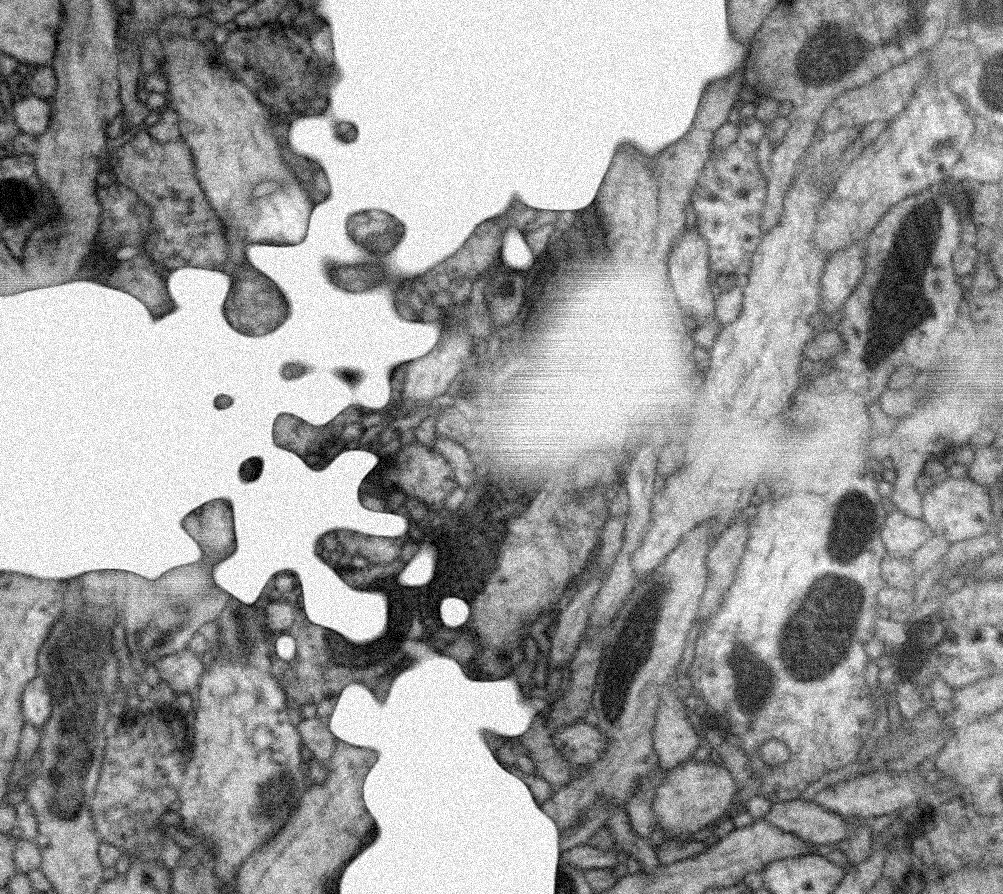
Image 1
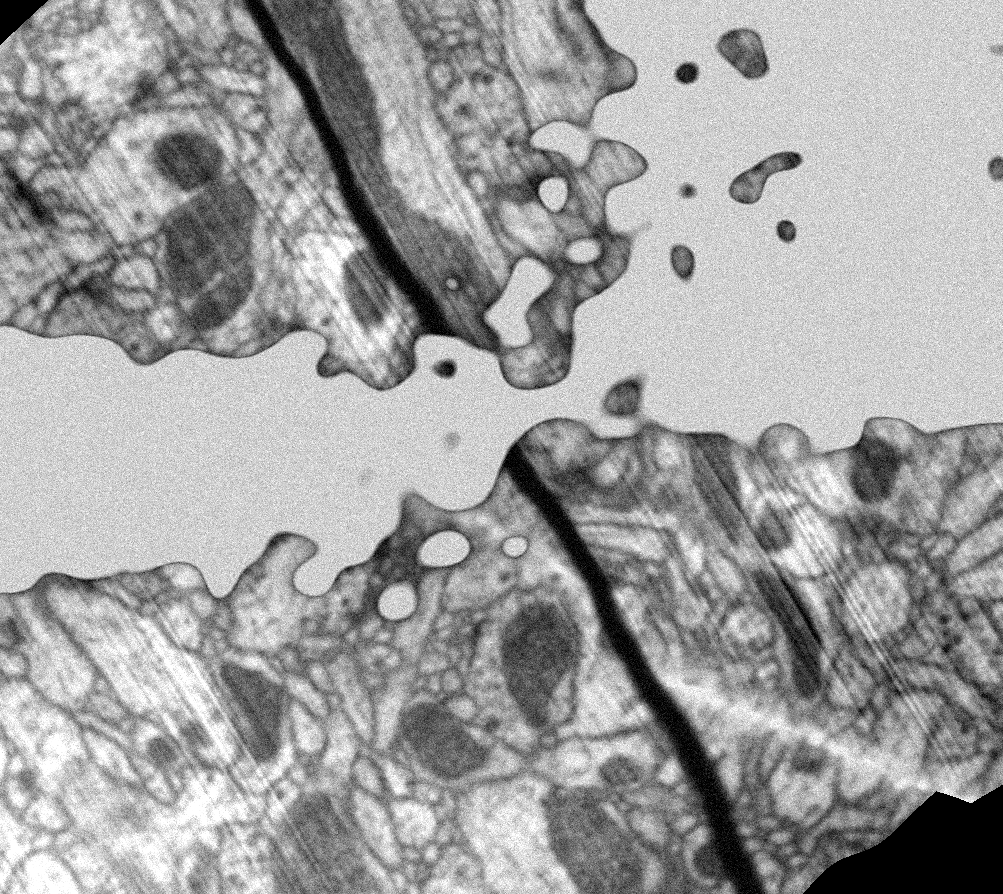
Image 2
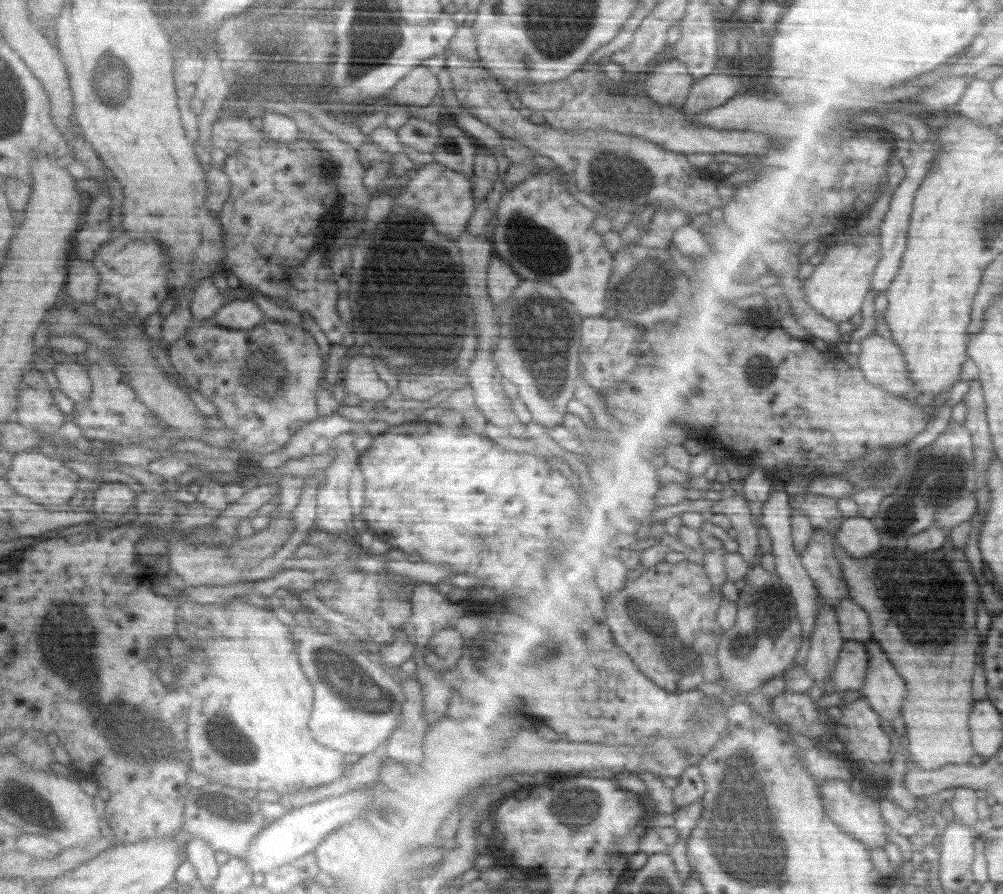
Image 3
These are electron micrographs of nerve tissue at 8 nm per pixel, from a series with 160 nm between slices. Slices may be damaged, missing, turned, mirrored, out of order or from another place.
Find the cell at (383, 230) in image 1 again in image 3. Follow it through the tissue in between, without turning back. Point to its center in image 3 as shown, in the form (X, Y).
(646, 288)

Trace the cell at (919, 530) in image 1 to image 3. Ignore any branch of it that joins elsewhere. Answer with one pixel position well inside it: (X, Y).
(114, 500)

